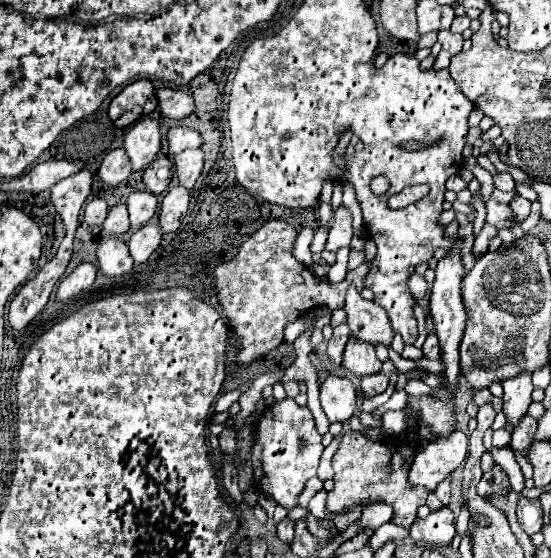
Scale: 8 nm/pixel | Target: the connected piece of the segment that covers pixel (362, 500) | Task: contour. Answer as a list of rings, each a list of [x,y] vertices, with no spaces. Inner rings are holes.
[[[347,431],[341,437],[341,445],[337,449],[337,453],[333,455],[333,471],[335,471],[335,487],[327,493],[327,511],[329,513],[347,513],[349,509],[355,507],[365,507],[365,503],[369,501],[383,501],[389,503],[393,507],[393,519],[391,523],[401,525],[405,529],[409,529],[417,517],[417,509],[421,505],[425,505],[429,491],[423,485],[411,485],[409,483],[409,469],[411,463],[415,459],[417,453],[417,445],[413,443],[413,433],[405,433],[405,435],[395,435],[395,441],[391,437],[383,437],[379,441],[373,441],[369,437],[365,437],[359,431]]]

